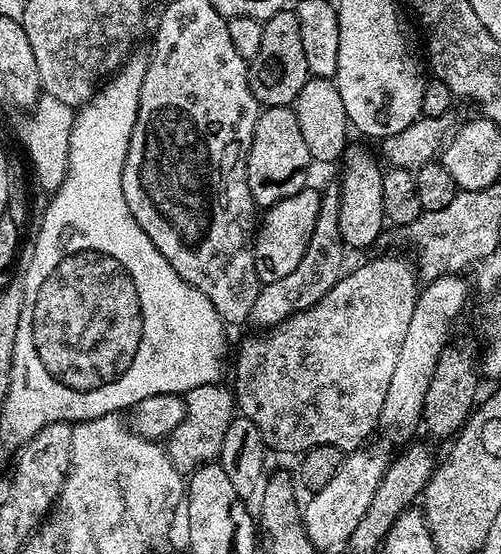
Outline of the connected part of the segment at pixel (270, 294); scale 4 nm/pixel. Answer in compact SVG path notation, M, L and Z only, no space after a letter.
M332 186L320 192L318 222L314 222L314 234L310 234L310 242L306 242L306 254L302 254L302 262L298 262L298 266L294 266L294 270L290 270L286 278L260 285L258 298L254 298L254 310L250 310L248 315L248 320L256 323L260 330L273 329L283 320L314 306L344 275L346 245L338 226L339 205L339 187Z

